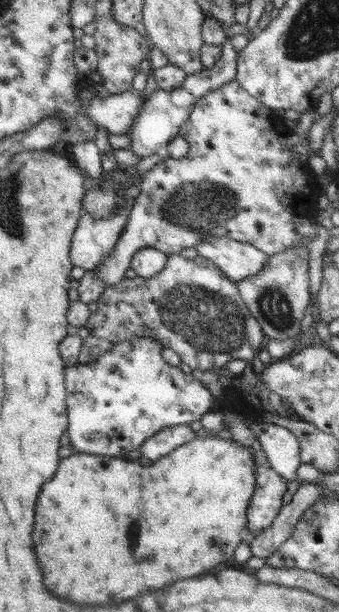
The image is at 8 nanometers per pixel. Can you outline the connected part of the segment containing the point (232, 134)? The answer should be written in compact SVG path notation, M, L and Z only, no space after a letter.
M231 79L228 83L207 93L206 97L192 104L190 119L182 126L179 135L189 144L188 155L179 159L165 156L164 159L160 160L151 170L145 172L143 181L141 182L139 196L136 198L136 204L134 204L133 211L131 211L128 219L128 224L126 224L126 230L124 230L124 234L120 236L120 242L116 244L114 252L100 264L100 267L97 266L96 269L92 269L97 276L100 276L104 280L106 287L117 285L126 278L126 271L131 268L134 256L144 248L158 249L168 255L180 254L182 249L196 249L196 246L200 244L200 240L202 240L202 236L214 234L222 238L242 241L246 244L256 246L262 253L267 256L272 256L284 252L284 250L288 250L288 248L292 248L292 246L294 246L296 242L300 242L300 240L308 240L308 243L314 240L316 231L312 229L311 223L314 223L313 219L318 211L316 209L316 199L318 199L318 196L322 193L320 193L314 180L315 176L307 164L307 155L309 155L309 152L312 153L308 148L308 132L303 136L292 132L285 126L283 119L274 117L270 108L266 107L261 101L258 101L258 98L246 93L246 90L242 89L242 86L235 79Z

